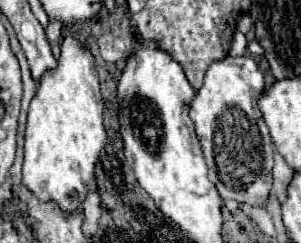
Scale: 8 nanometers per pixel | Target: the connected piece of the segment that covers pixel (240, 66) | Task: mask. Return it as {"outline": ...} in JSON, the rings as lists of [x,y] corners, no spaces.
{"outline":[[[226,56],[222,62],[210,64],[206,72],[204,86],[196,92],[196,98],[190,108],[190,118],[196,126],[196,136],[200,140],[210,180],[218,188],[220,196],[226,202],[238,202],[246,206],[264,206],[268,202],[270,190],[272,190],[272,166],[274,166],[274,146],[268,132],[268,126],[264,124],[264,118],[258,110],[258,98],[264,94],[264,76],[258,68],[258,64],[250,56]]]}

